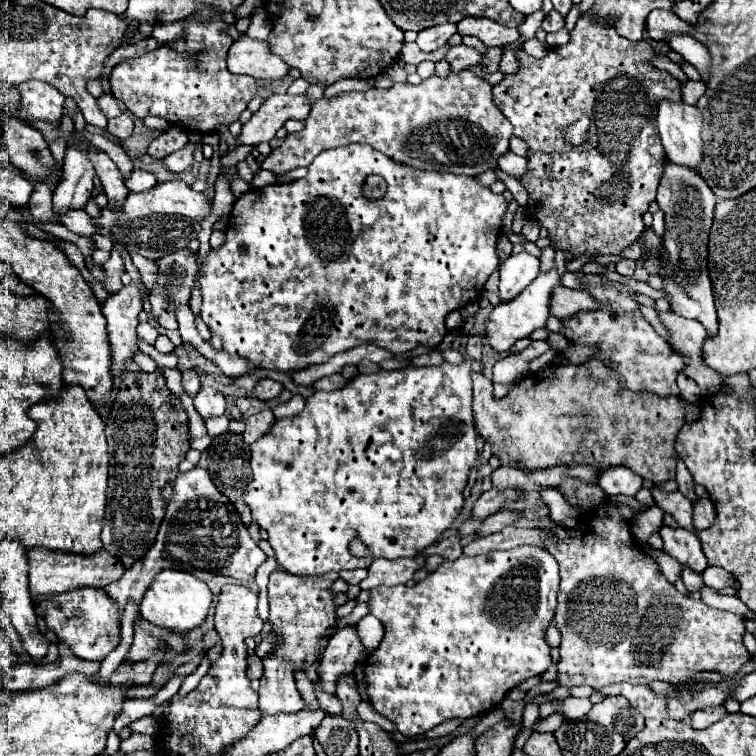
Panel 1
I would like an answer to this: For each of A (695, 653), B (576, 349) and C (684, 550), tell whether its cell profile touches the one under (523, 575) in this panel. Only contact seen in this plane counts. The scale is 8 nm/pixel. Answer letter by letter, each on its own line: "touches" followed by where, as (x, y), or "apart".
A: touches (559, 580)
B: apart
C: apart

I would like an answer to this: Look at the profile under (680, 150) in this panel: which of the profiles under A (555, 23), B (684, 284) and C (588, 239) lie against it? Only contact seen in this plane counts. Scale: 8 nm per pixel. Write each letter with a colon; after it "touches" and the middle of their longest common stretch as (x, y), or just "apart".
A: apart
B: touches (681, 164)
C: touches (656, 123)

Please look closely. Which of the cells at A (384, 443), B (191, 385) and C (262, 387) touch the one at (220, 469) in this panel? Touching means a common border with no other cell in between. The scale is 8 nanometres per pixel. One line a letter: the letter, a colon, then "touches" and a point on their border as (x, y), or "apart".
A: touches (247, 484)
B: apart
C: apart

